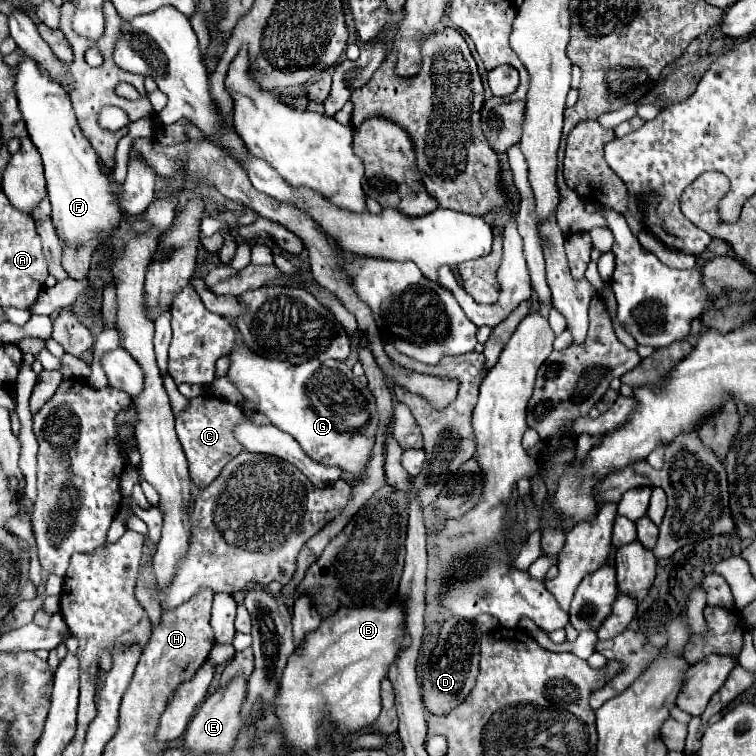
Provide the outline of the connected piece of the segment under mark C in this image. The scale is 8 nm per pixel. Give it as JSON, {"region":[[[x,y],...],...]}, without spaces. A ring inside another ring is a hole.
{"region":[[[213,396],[193,398],[189,408],[175,418],[177,438],[189,460],[189,474],[197,488],[207,488],[219,476],[223,466],[243,450],[243,446],[233,436],[233,428],[241,424],[243,418],[245,418],[245,412],[241,406],[213,398]]]}

